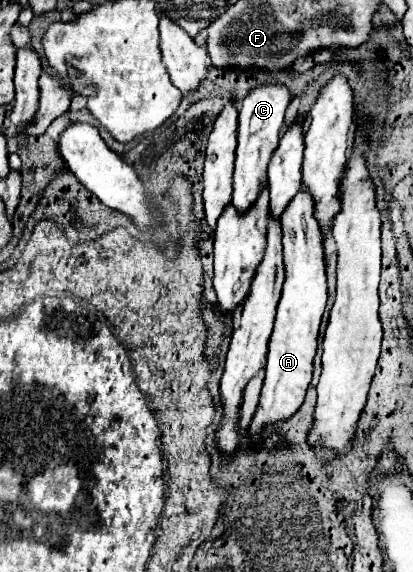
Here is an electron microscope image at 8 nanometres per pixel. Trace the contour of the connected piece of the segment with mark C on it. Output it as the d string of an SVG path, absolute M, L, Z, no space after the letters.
M266 82L250 88L246 98L240 104L238 118L238 148L236 148L236 166L234 166L234 192L232 204L246 210L256 196L260 194L262 184L266 184L268 160L278 144L278 134L284 124L284 114L290 104L290 92L282 82Z

